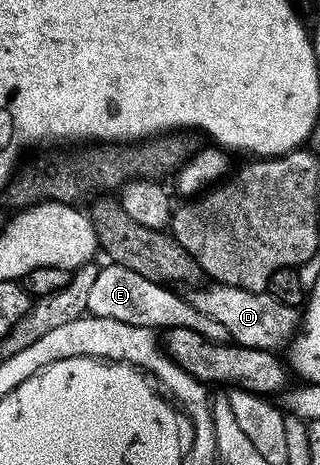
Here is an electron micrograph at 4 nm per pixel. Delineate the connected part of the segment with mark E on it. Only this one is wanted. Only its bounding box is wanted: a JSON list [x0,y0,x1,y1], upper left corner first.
[86,263,230,343]

